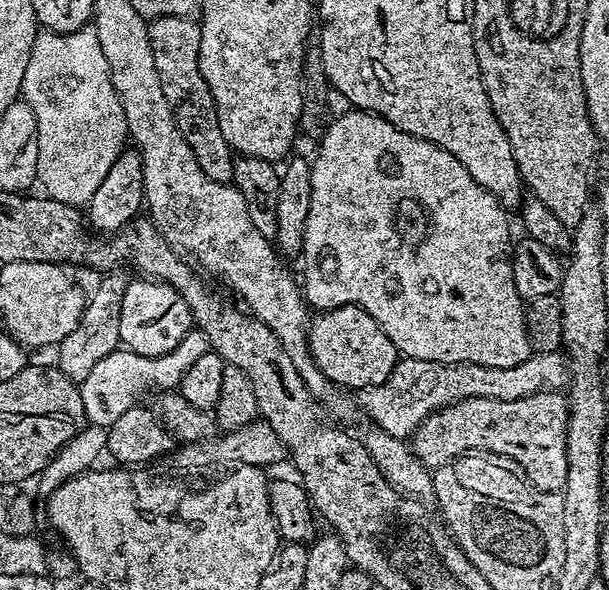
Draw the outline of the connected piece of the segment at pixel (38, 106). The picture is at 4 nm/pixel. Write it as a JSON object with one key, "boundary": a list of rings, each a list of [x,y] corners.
{"boundary":[[[87,26],[75,32],[39,31],[28,58],[28,70],[24,70],[21,99],[25,100],[32,114],[36,114],[36,170],[40,188],[42,184],[41,191],[56,202],[89,205],[92,194],[96,194],[100,182],[104,182],[108,170],[112,170],[112,162],[116,162],[128,144],[124,110],[120,106],[120,98],[116,98],[112,74],[108,70],[108,58],[104,58],[104,50],[100,50],[94,27]]]}

